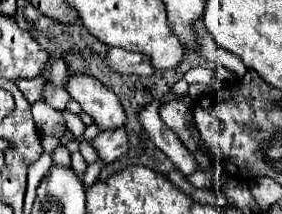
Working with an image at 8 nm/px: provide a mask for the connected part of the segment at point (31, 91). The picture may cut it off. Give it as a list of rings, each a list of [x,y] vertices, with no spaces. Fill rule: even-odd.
[[[35,77],[35,79],[18,79],[17,87],[23,91],[23,95],[25,95],[25,99],[33,105],[33,103],[37,103],[37,101],[45,101],[43,99],[43,95],[41,95],[41,91],[45,89],[45,83],[49,83],[49,79],[45,79],[45,77]]]

